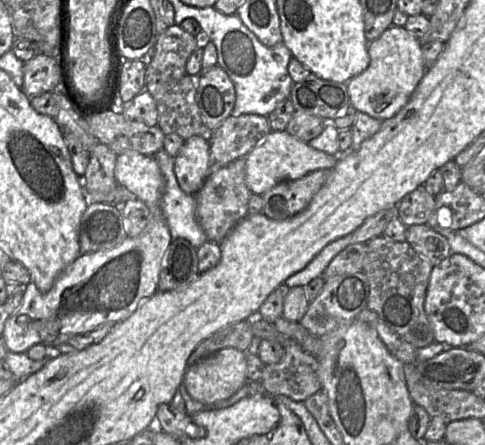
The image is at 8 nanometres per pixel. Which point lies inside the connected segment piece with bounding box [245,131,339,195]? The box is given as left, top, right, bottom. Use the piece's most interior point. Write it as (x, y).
(278, 157)

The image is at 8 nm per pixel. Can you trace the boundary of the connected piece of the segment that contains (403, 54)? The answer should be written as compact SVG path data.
M395 25L369 42L369 66L347 82L350 105L381 121L393 118L410 100L426 71L421 46L404 27Z

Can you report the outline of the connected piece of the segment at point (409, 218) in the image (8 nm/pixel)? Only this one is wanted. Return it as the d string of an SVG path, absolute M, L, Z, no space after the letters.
M424 185L404 196L398 204L399 218L407 227L428 223L436 205L434 196Z

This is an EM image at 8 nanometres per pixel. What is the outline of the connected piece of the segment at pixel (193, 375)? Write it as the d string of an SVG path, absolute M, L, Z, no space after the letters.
M224 348L191 364L184 375L183 384L188 394L204 404L211 404L231 397L247 381L246 351Z

